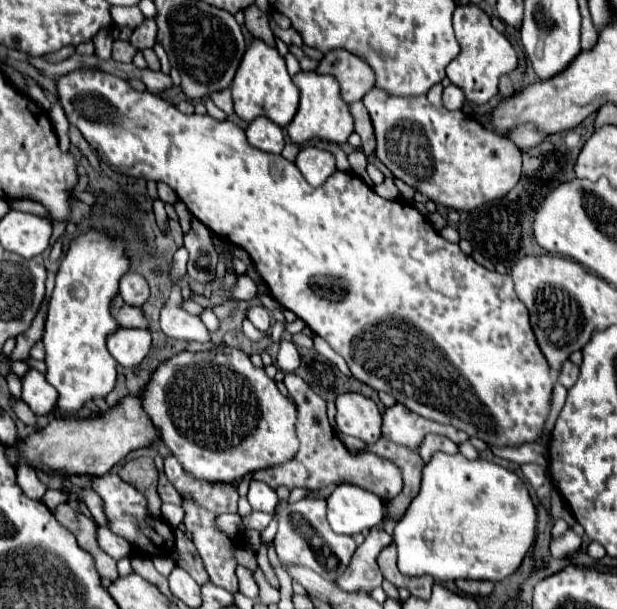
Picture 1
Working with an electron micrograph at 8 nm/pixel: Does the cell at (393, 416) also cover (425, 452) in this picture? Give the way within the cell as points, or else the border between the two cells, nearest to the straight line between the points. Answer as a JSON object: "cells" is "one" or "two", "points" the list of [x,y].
{"cells":"two","points":[[417,450],[421,440],[429,434],[446,436],[458,444]]}

